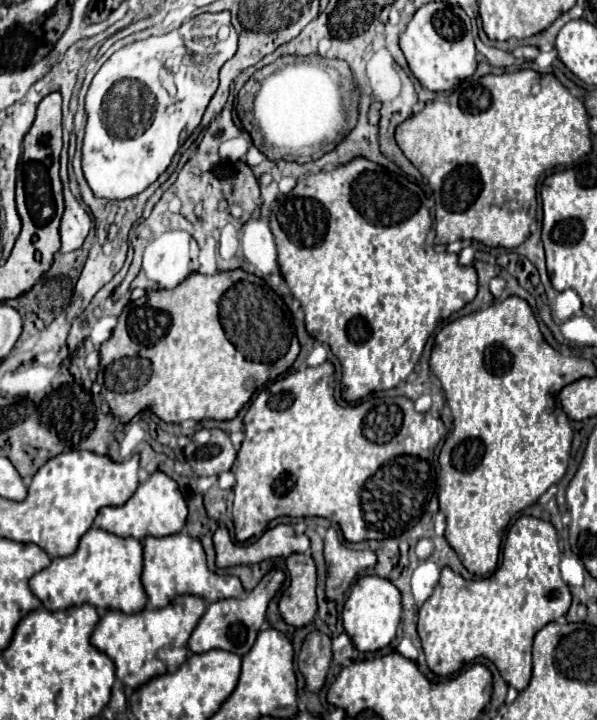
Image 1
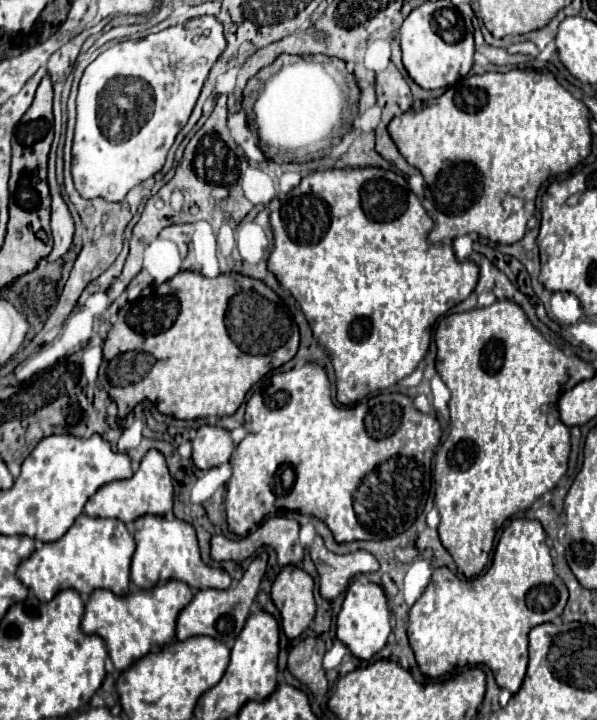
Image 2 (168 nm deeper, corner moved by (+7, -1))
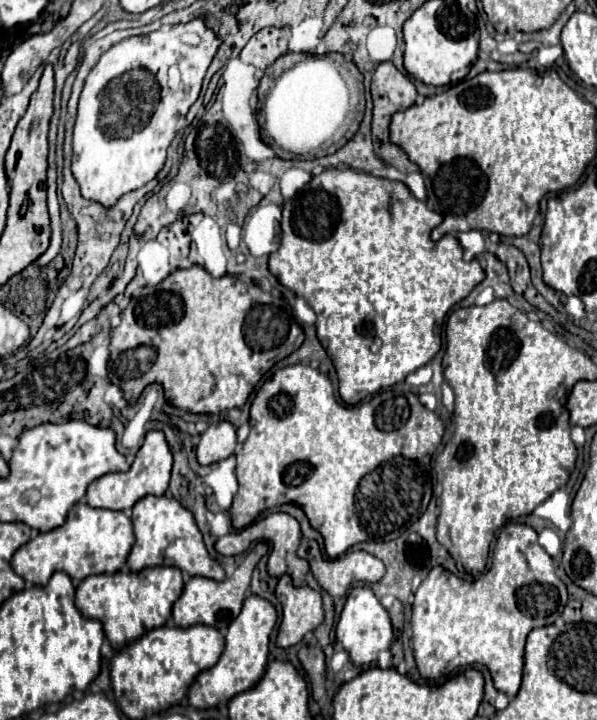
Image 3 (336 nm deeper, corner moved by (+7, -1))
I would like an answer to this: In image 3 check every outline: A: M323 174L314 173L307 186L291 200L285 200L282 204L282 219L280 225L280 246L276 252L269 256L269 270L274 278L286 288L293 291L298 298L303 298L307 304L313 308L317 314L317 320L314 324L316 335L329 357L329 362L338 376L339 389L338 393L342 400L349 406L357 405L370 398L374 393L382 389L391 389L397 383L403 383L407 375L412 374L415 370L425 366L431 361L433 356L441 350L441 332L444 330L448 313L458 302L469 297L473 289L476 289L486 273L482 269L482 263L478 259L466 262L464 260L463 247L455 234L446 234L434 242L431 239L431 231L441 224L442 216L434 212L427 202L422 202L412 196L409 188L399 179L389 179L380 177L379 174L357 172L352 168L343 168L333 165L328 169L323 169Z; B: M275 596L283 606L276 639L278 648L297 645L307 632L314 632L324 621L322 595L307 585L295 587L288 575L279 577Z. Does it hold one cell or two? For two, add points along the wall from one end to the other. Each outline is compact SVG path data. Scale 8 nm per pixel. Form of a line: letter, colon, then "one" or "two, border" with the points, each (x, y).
A: one
B: one

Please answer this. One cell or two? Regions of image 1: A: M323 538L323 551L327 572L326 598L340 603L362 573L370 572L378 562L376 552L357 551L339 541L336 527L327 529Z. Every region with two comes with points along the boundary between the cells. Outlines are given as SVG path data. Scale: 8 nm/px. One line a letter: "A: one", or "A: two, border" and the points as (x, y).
A: one

